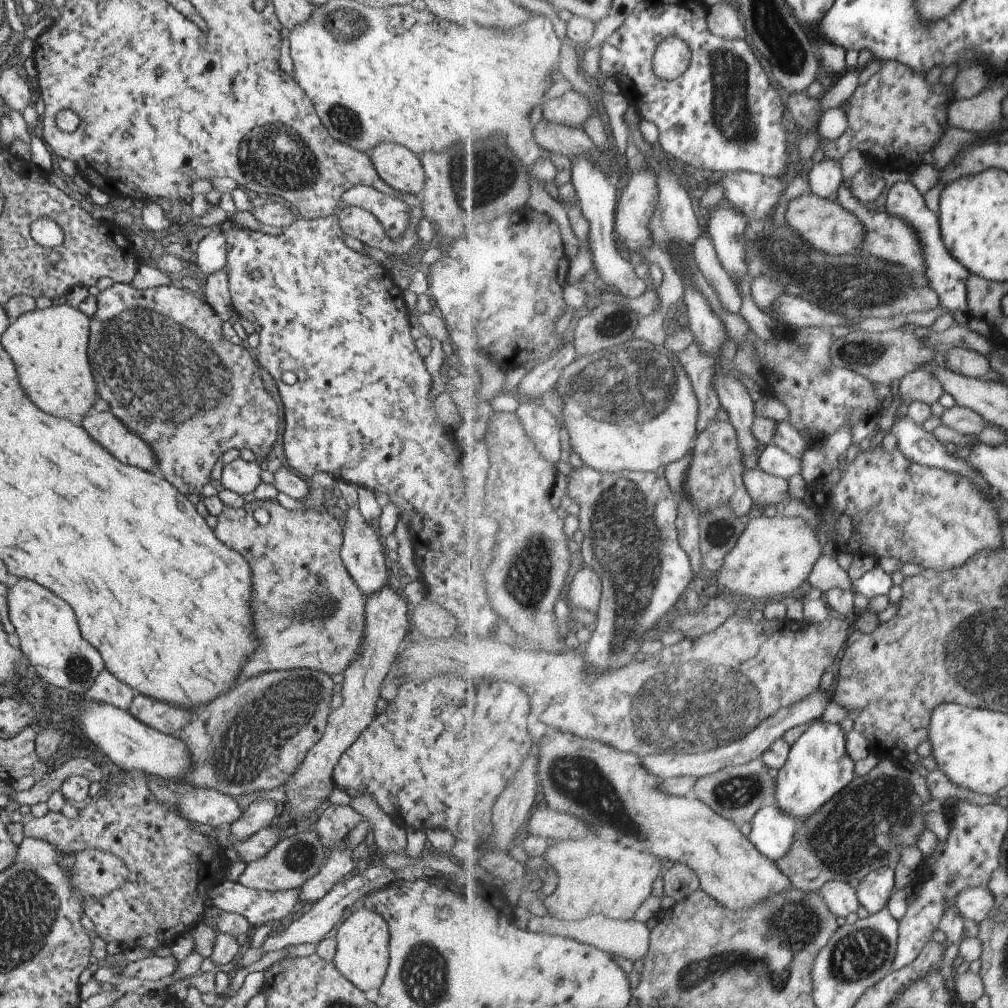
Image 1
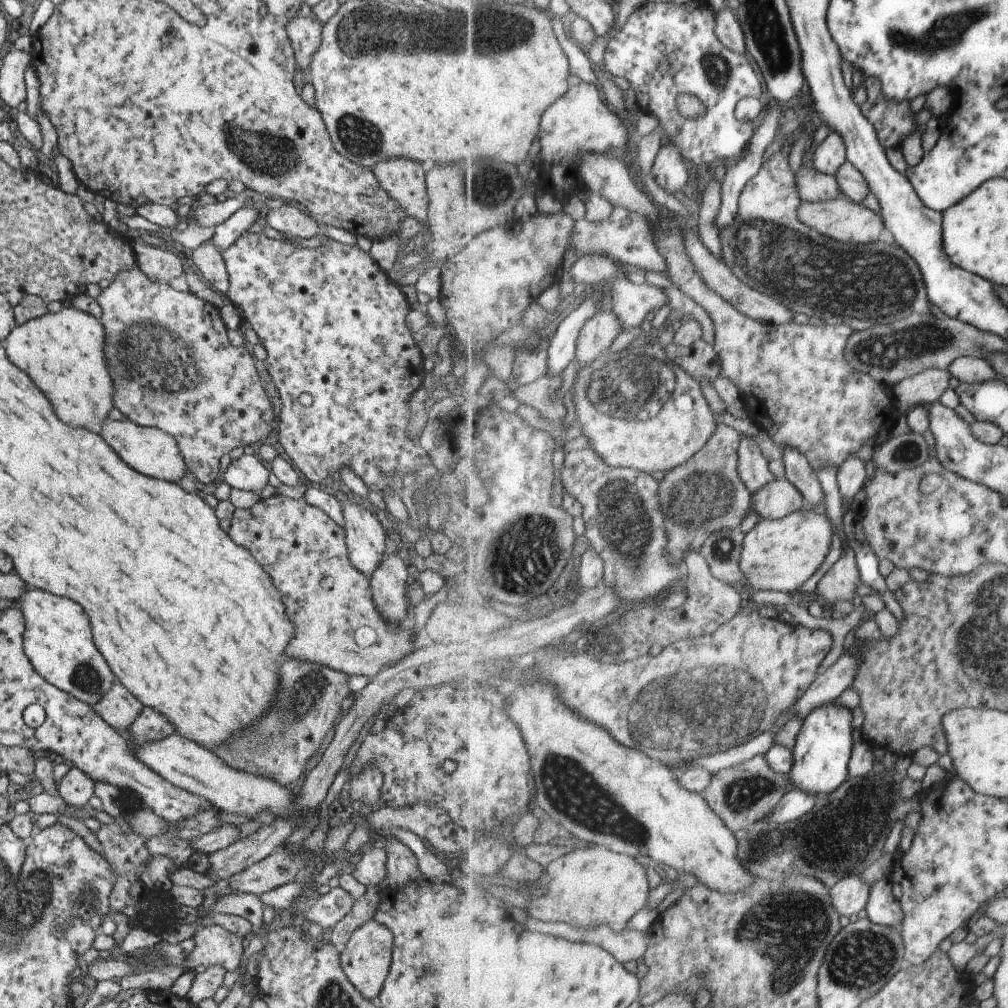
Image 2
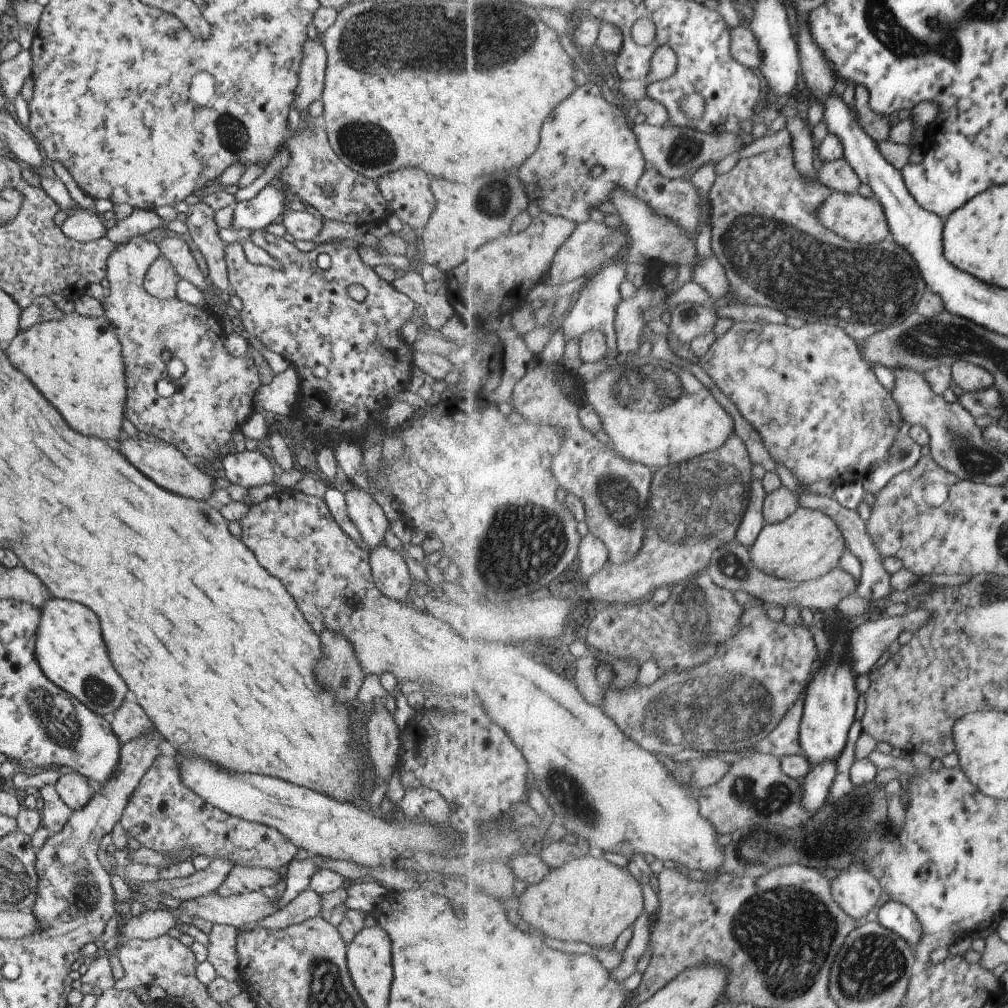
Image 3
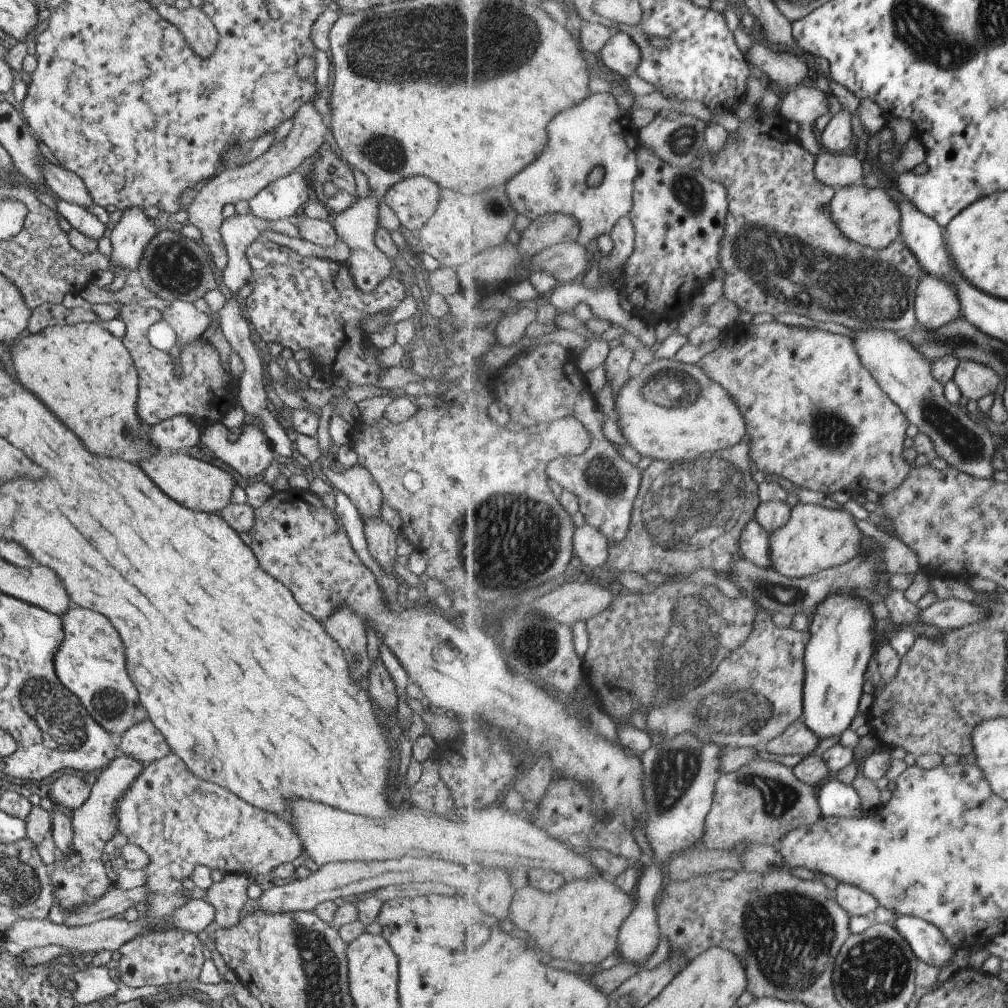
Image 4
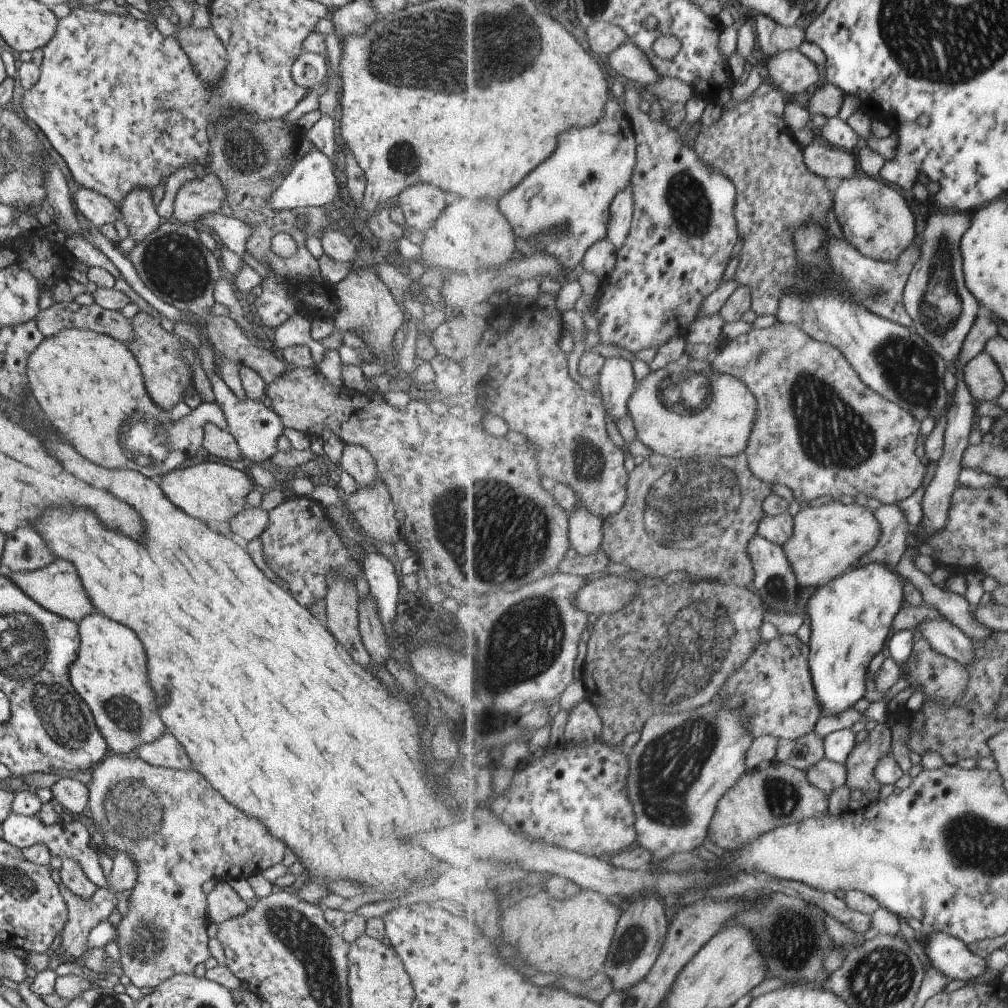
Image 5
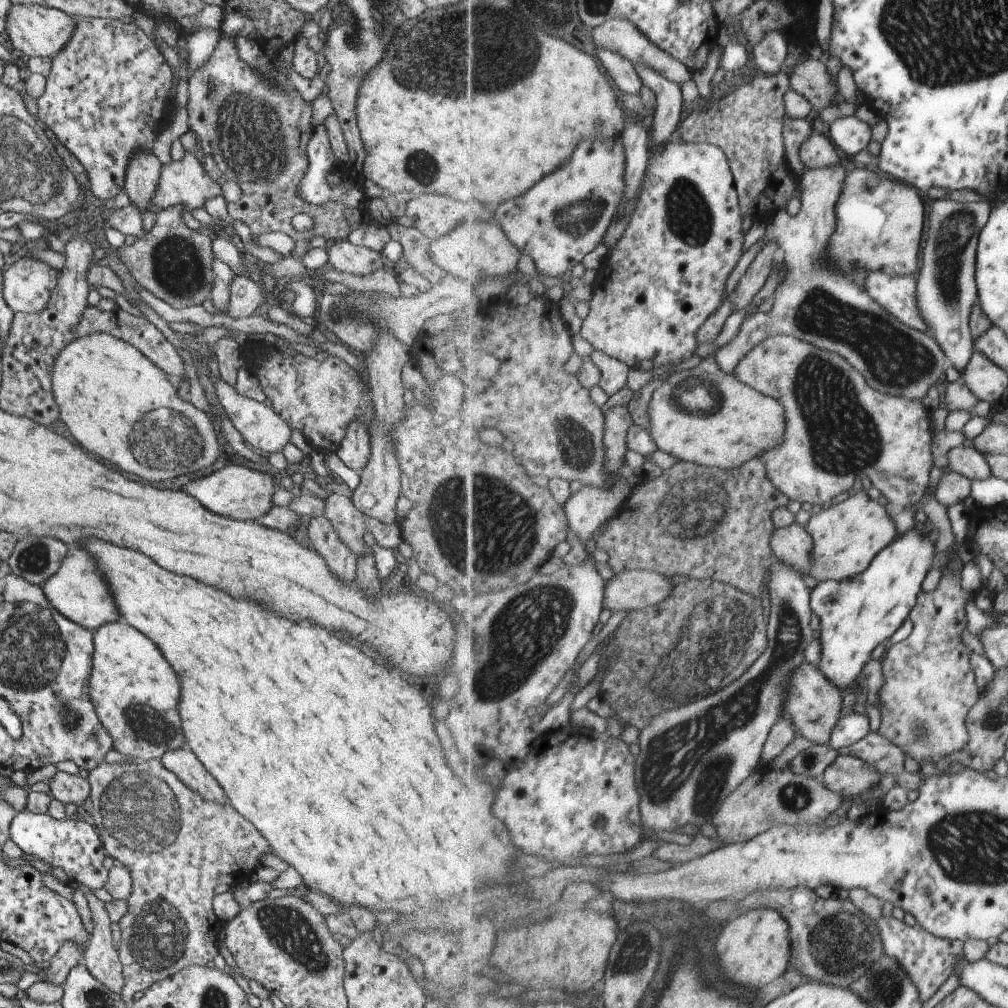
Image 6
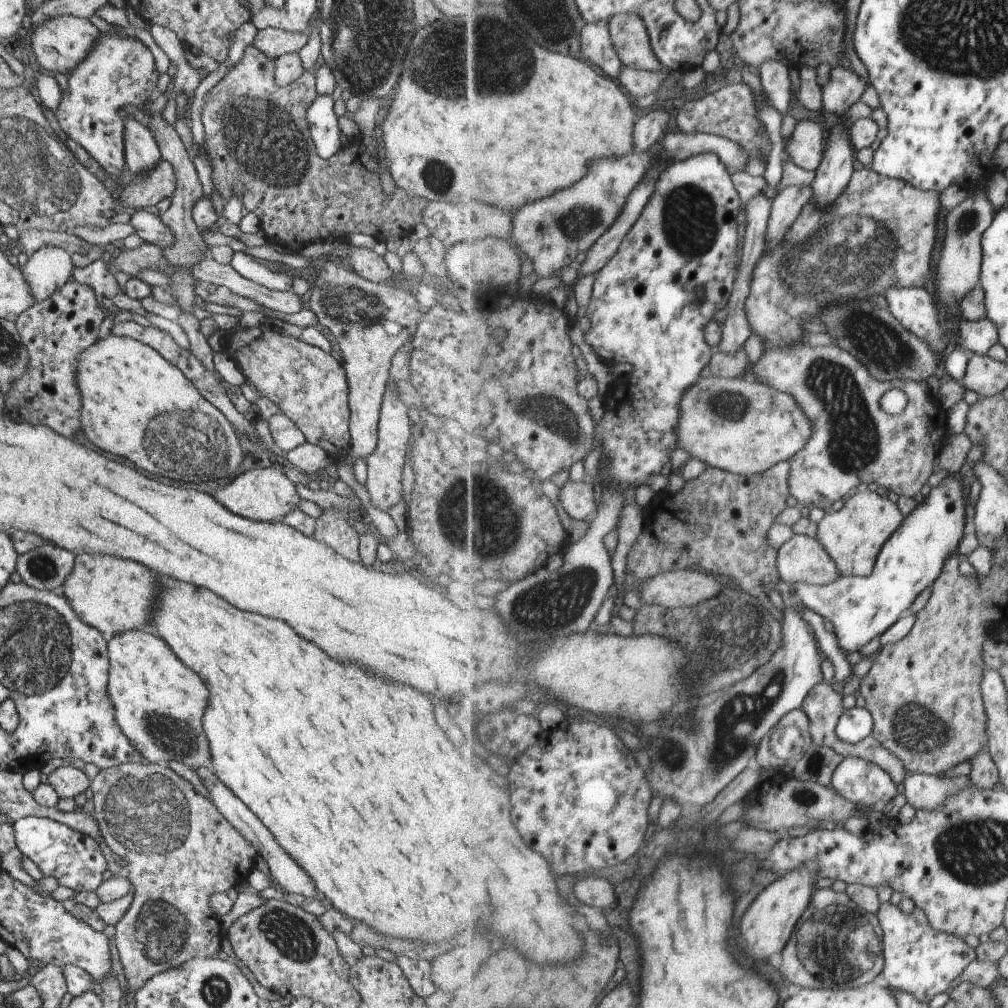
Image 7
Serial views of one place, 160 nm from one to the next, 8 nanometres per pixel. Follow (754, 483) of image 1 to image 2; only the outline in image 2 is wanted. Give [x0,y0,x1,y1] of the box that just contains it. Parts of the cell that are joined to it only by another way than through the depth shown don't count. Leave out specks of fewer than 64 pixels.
[753,479,806,519]

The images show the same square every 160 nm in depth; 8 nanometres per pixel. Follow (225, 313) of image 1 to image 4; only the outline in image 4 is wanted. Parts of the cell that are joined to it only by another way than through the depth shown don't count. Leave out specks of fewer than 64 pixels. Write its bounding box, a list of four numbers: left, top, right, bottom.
[185,101,328,270]

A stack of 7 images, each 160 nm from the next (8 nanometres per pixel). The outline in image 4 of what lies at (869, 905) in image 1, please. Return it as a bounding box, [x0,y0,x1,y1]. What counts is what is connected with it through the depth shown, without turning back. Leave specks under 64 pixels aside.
[892,915,959,967]

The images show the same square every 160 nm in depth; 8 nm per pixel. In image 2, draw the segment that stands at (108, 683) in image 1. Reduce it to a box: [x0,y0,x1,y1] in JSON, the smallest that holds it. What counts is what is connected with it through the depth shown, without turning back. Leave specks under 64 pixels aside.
[93,681,142,734]

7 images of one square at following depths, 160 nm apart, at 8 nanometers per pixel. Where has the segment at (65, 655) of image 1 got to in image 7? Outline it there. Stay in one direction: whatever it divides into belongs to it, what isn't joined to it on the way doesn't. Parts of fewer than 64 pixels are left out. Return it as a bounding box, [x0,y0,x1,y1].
[106,631,210,768]

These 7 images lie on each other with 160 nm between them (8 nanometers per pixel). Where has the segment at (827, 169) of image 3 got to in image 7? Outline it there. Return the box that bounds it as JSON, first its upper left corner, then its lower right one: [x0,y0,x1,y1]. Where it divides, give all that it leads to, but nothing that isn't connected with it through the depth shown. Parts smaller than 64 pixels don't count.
[785,119,826,171]

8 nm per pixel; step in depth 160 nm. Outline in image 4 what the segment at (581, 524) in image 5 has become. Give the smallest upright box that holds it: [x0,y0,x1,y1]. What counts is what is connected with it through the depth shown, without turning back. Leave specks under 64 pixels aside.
[574,522,609,569]

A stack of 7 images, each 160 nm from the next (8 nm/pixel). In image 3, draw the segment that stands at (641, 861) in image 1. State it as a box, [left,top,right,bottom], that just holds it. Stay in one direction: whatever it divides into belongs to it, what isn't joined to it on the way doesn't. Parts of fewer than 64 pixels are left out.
[516,854,645,951]

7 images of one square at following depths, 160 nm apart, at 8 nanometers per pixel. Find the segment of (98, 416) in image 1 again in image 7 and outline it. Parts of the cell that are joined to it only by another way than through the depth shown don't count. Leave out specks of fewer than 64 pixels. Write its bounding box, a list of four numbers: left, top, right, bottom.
[211,464,300,522]

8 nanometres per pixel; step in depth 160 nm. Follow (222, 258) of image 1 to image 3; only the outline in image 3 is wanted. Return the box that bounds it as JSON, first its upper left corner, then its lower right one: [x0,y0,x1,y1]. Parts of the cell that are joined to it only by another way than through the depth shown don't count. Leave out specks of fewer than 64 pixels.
[232,183,287,231]

